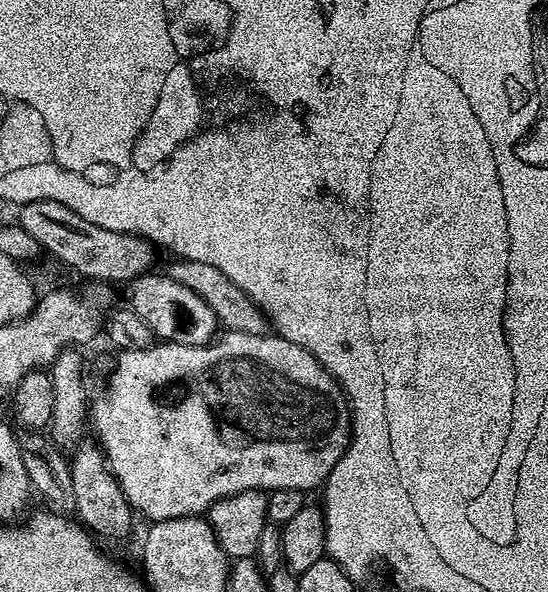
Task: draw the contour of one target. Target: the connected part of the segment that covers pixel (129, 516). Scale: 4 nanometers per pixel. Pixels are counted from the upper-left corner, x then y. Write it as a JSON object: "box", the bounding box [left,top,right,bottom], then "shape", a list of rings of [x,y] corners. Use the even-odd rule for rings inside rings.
{"box":[68,447,134,550],"shape":[[[95,447],[83,448],[74,448],[71,453],[73,461],[68,462],[69,474],[75,487],[76,520],[81,520],[90,529],[88,532],[92,540],[102,550],[117,549],[128,539],[129,532],[133,529],[134,510],[129,508],[129,500],[125,498],[117,480],[110,473],[109,466],[105,464],[104,454]]]}

